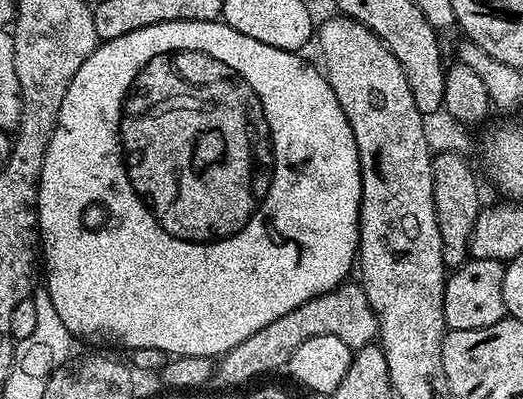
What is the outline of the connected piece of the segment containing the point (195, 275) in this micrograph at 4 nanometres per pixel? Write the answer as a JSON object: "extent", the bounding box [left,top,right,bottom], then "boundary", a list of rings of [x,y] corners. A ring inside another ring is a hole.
{"extent":[38,19,362,359],"boundary":[[[219,19],[208,23],[177,21],[140,27],[140,31],[128,31],[128,35],[120,35],[120,39],[101,42],[92,51],[92,55],[84,59],[80,71],[72,75],[72,83],[68,83],[68,95],[64,95],[64,103],[60,103],[60,119],[56,123],[56,131],[52,131],[52,143],[48,143],[48,151],[44,151],[44,167],[38,180],[38,232],[44,246],[44,288],[50,293],[52,304],[56,306],[60,320],[64,322],[64,327],[68,327],[70,334],[75,338],[103,337],[106,341],[126,345],[127,350],[156,347],[176,357],[218,359],[229,349],[236,347],[236,343],[244,343],[248,335],[256,335],[260,327],[268,327],[272,319],[280,319],[280,315],[296,311],[300,303],[308,303],[308,299],[316,299],[316,295],[332,291],[349,278],[346,276],[352,273],[358,256],[358,213],[362,210],[362,165],[358,162],[358,144],[352,135],[346,112],[340,107],[323,70],[313,69],[300,58],[298,53],[289,53],[280,47],[268,47],[268,43],[260,43],[260,39],[248,39],[248,35],[240,35],[240,31],[228,27],[225,21]]]}

